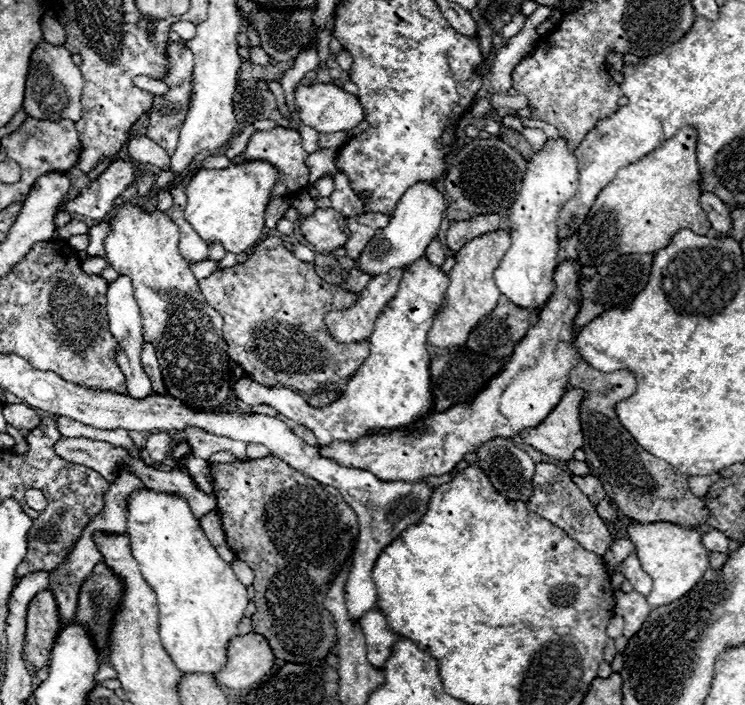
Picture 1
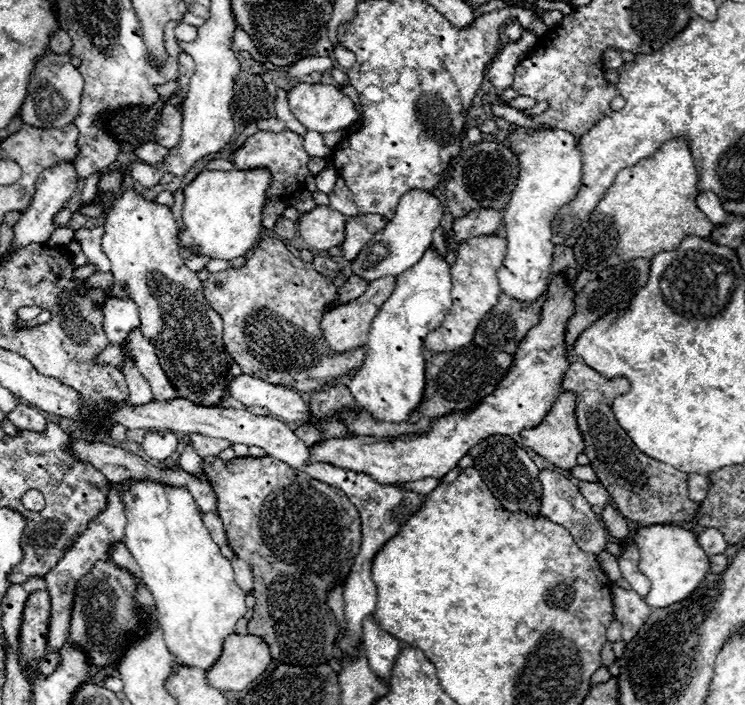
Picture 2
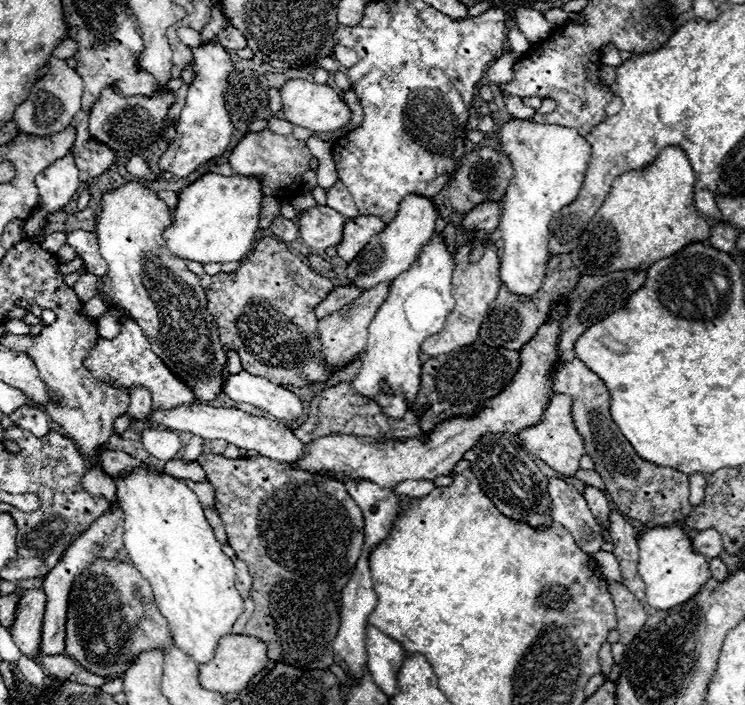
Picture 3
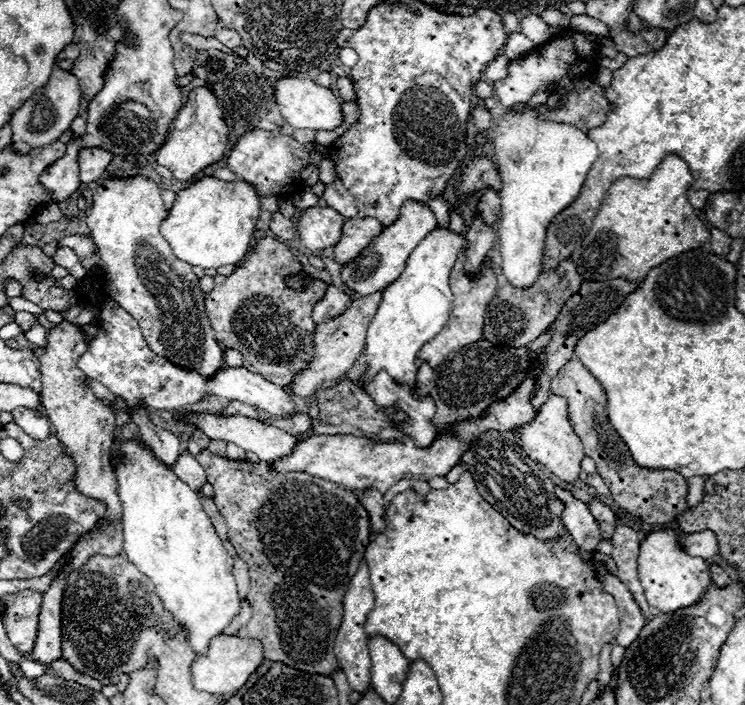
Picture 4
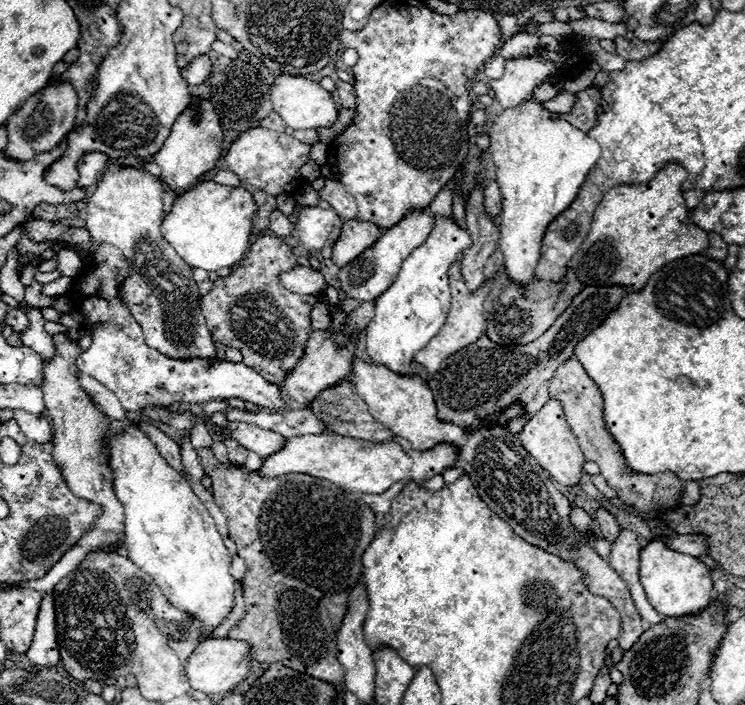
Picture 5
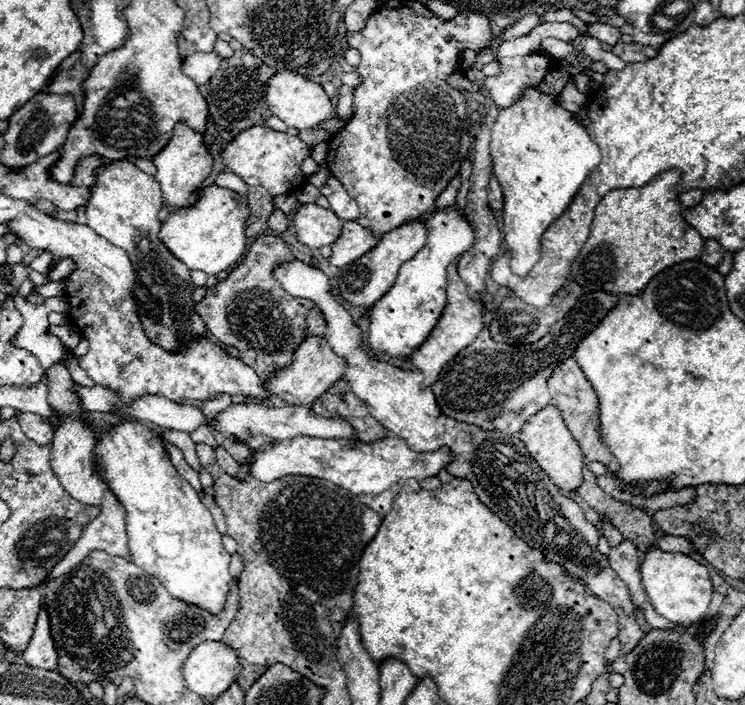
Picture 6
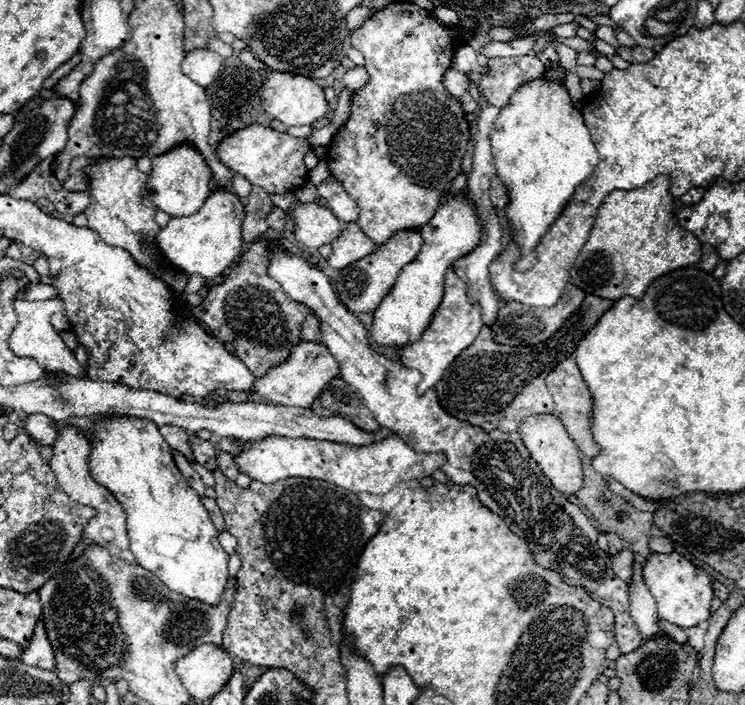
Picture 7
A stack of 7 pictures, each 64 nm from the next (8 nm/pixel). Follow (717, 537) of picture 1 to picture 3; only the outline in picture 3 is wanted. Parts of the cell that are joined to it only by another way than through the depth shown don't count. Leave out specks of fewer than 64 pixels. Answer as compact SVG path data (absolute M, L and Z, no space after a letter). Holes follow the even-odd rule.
M700 530L696 536L692 536L692 544L708 560L716 558L716 556L720 556L720 552L724 552L722 536L716 530Z

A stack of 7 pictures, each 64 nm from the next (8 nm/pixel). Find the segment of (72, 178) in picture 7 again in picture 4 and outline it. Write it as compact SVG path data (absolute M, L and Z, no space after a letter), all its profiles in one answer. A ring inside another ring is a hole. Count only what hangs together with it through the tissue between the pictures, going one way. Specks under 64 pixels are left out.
M86 148L78 152L78 166L80 166L80 182L88 184L98 180L106 166L112 162L112 154L102 148Z

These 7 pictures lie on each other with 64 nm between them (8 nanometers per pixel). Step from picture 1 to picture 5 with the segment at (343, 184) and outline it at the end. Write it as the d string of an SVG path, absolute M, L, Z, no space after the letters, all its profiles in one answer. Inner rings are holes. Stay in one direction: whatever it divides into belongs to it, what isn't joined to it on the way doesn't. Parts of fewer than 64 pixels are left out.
M326 180L324 188L320 190L320 198L324 198L332 210L344 218L344 220L350 220L350 218L356 218L358 214L358 208L356 208L356 200L344 190L344 186L338 182L338 180Z

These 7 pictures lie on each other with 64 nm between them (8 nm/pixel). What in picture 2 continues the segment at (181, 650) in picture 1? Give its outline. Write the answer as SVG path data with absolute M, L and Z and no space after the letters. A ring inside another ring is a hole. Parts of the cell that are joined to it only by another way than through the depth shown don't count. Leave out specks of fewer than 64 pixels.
M138 480L130 486L128 492L122 492L122 502L126 508L126 536L124 544L138 562L142 572L142 580L150 588L156 608L158 620L162 626L162 636L166 648L176 656L178 664L188 668L208 670L218 662L222 654L224 640L234 634L236 622L246 612L246 592L240 590L234 582L234 570L230 560L226 560L220 548L210 538L202 522L202 514L196 510L196 502L184 488L164 488L162 484L154 484L150 480Z

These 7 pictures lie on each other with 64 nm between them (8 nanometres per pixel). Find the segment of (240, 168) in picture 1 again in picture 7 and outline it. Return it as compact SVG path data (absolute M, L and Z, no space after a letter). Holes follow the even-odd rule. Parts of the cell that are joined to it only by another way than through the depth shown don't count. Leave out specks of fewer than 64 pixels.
M212 190L200 208L192 216L170 218L170 222L158 232L156 242L166 256L166 260L186 274L202 274L204 278L220 276L238 256L242 250L242 222L246 210L242 200L228 192L228 190Z

